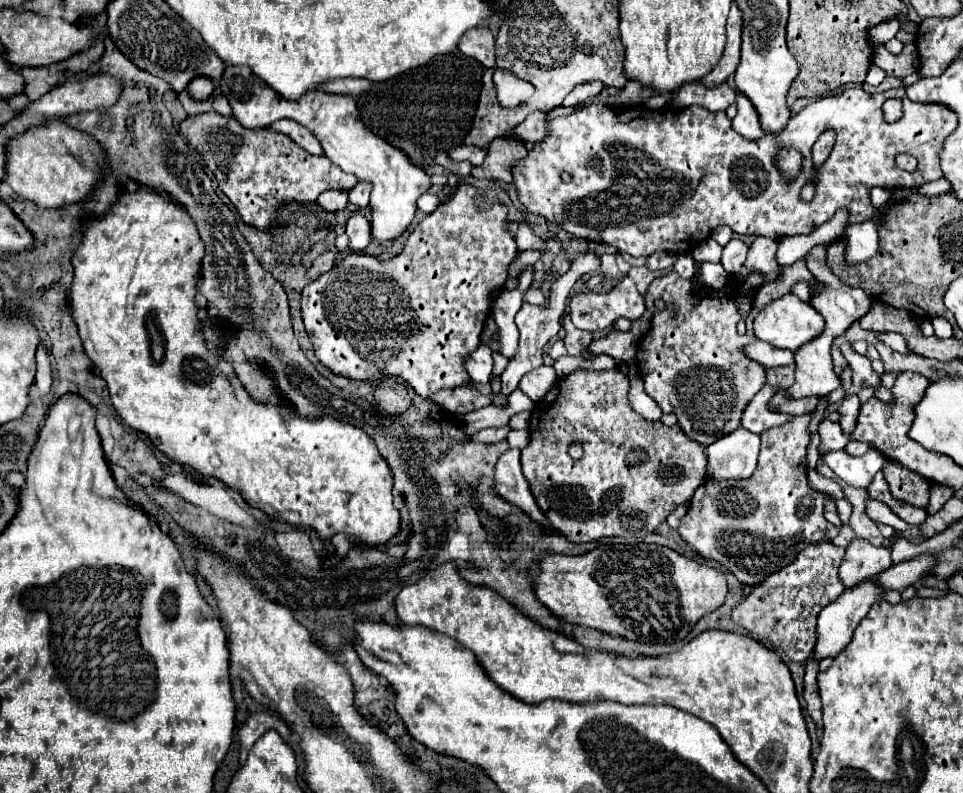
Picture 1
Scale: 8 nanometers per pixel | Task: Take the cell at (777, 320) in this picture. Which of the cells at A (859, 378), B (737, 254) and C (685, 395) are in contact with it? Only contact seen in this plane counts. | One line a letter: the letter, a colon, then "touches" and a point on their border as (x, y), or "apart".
A: apart
B: apart
C: touches (762, 309)

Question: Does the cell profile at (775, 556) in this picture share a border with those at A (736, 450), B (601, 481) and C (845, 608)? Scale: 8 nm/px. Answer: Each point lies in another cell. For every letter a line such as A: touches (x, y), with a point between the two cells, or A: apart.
A: touches (742, 478)
B: touches (696, 489)
C: apart

